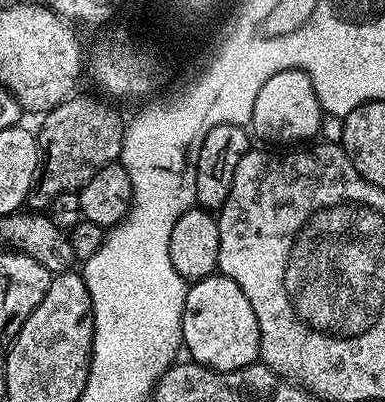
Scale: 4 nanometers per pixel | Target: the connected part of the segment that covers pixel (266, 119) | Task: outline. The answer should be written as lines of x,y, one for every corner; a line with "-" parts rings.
287,69
270,75
270,79
262,83
262,91
258,91
258,99
254,99
250,129
264,141
281,141
284,144
281,146
288,147
293,143
311,142
311,137
319,131
323,121
326,117
318,103
310,75
301,69

